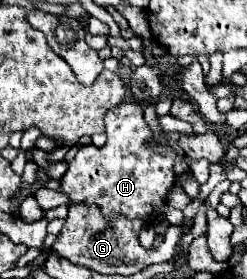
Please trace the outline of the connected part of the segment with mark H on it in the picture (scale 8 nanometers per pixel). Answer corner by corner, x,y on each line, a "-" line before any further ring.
122,102
113,110
110,110
105,118
104,124
106,127
105,133
108,136
107,141
102,148
96,148
94,144
86,144
80,146
74,160
68,164
66,174
60,178
60,190
66,192
70,196
72,202
86,202
86,204
98,204
102,208
102,212
108,218
116,218
116,214
124,214
128,218
140,218
140,216
158,216
160,206
166,202
166,194
168,188
174,184
174,160
182,158
184,152
178,148
176,140
178,140
178,132
166,134
170,146
164,148
160,146
160,150
152,150
146,146
146,140
156,136
152,134
152,130
148,128
148,124
144,122
142,116
142,106
136,102

